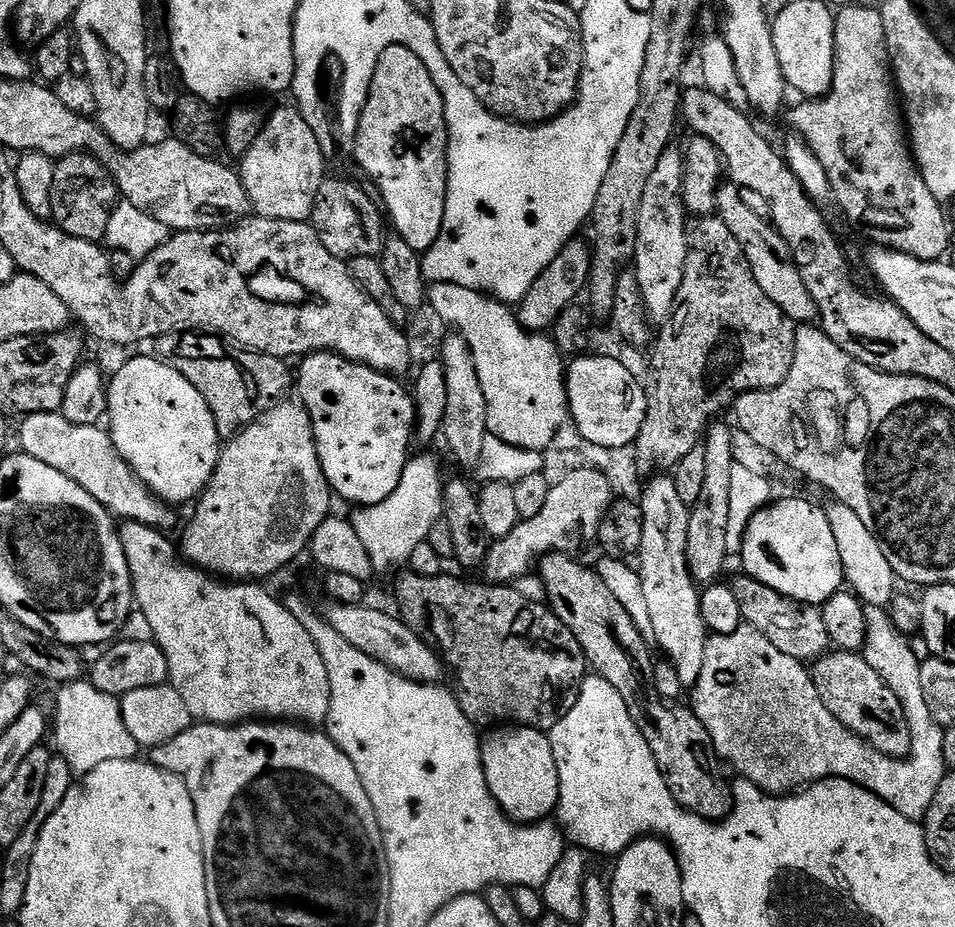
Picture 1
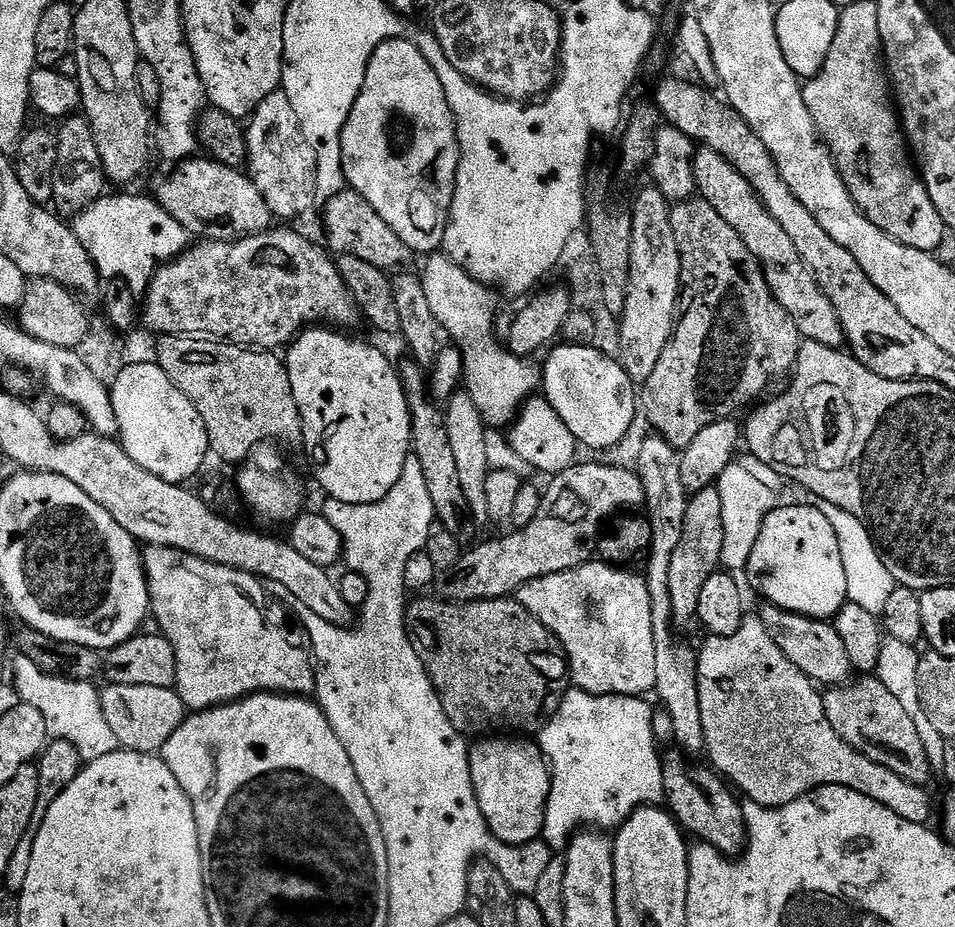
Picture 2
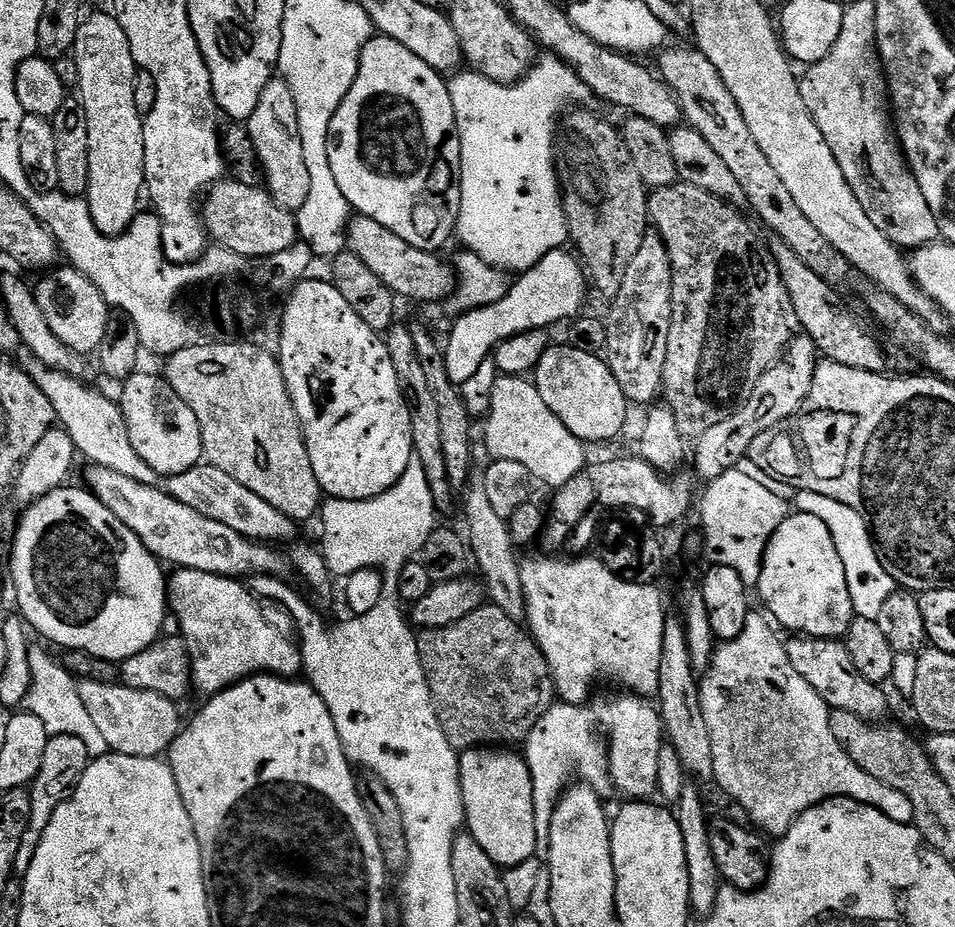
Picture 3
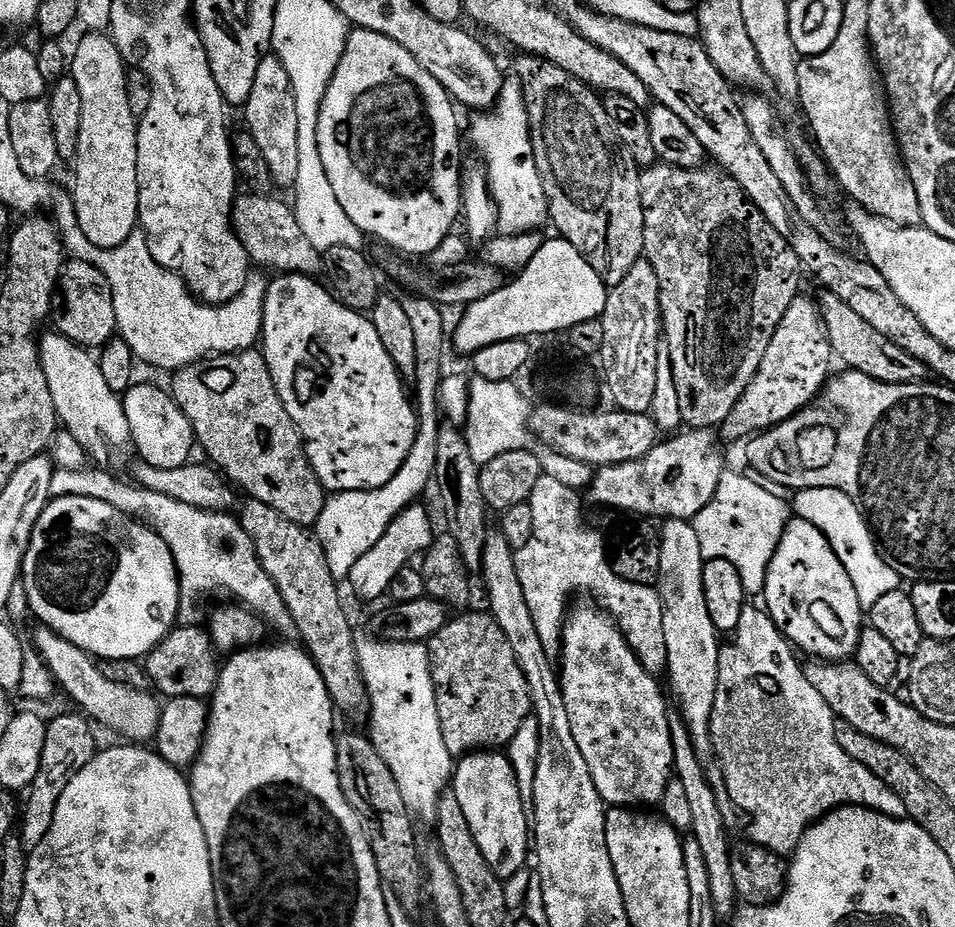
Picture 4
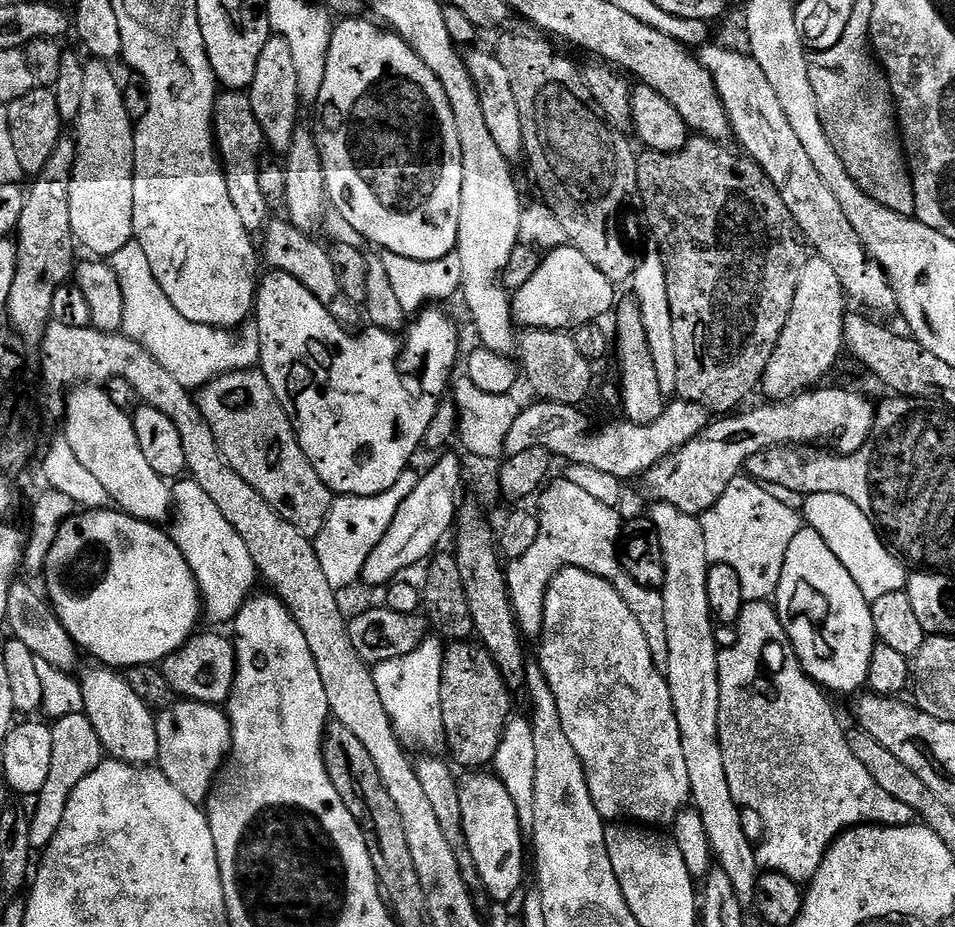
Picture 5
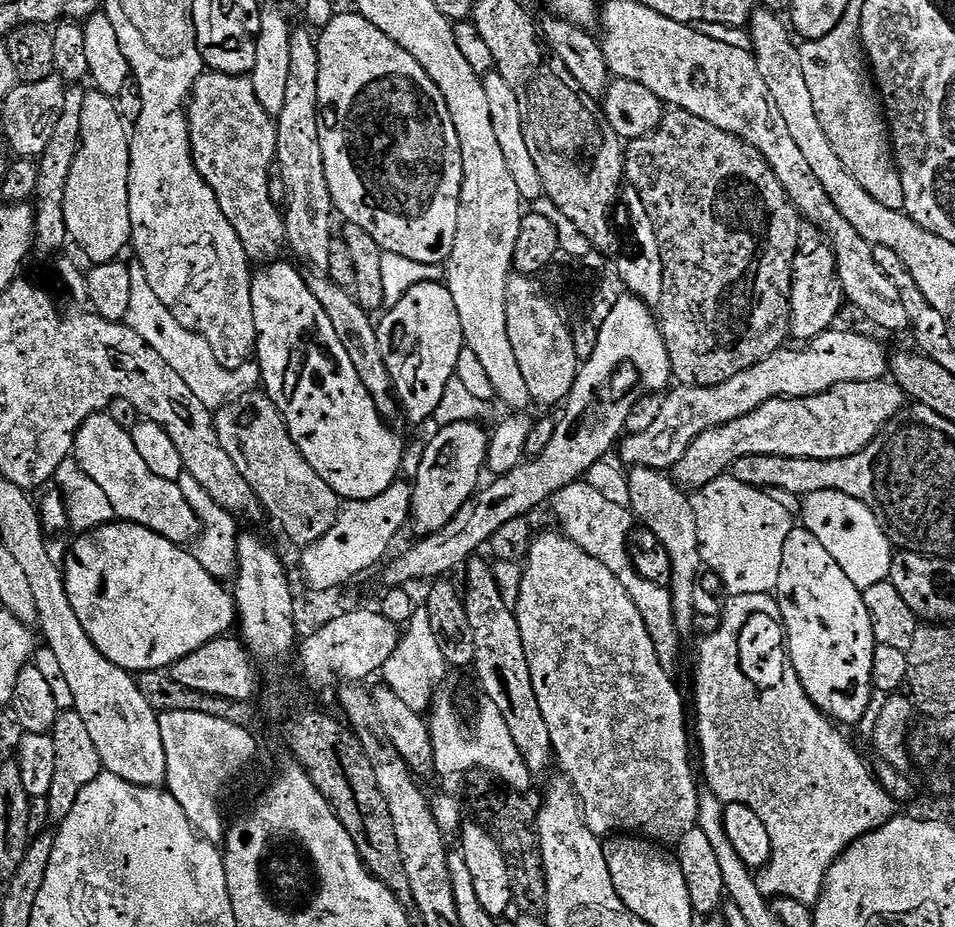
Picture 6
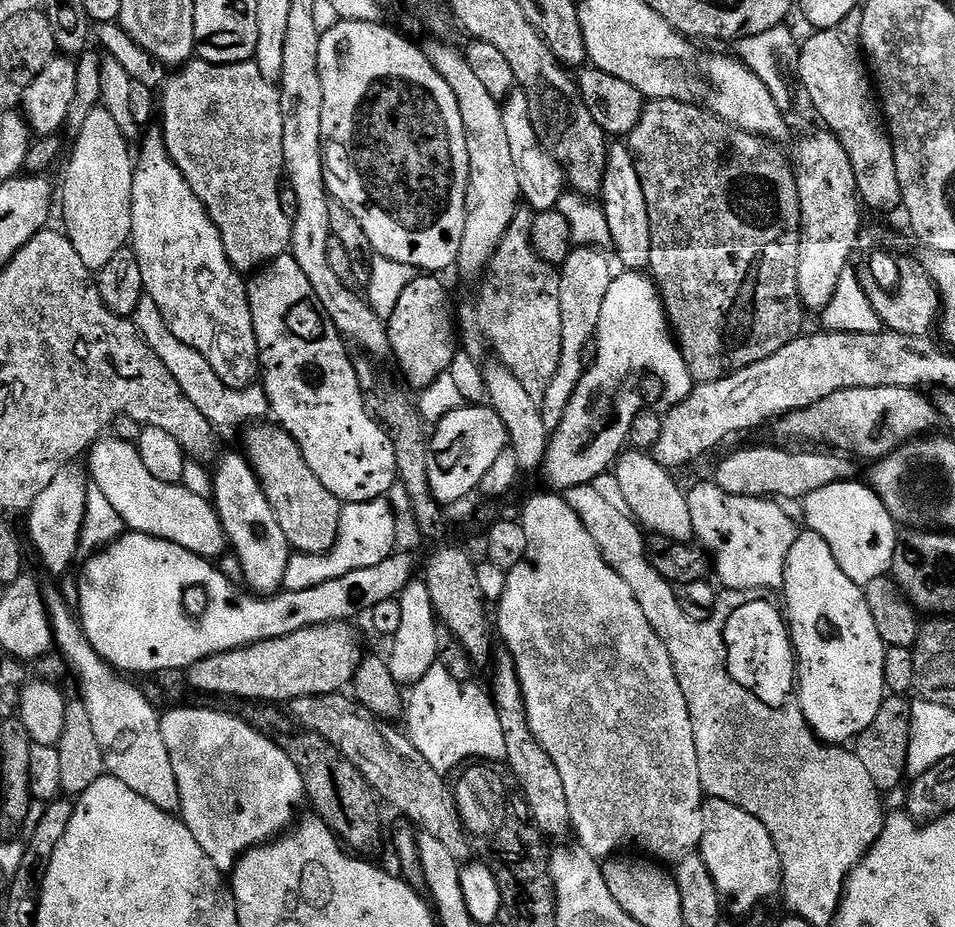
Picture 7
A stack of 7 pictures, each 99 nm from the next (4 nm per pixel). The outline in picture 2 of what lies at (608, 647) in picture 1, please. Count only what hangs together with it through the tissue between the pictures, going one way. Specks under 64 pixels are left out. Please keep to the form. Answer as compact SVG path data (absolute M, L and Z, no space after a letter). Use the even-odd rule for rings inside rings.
M673 751L665 754L660 770L667 811L675 816L685 833L693 832L699 843L714 846L723 856L739 857L748 843L744 804L736 801L737 793L715 771L707 770L696 780L684 752ZM704 792L708 792L708 796Z

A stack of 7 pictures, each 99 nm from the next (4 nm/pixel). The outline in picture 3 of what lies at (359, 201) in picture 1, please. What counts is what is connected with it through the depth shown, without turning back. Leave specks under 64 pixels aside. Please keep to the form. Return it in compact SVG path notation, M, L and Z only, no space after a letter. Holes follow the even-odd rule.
M356 214L348 221L347 251L354 253L366 266L370 266L373 274L378 274L382 282L386 282L389 290L398 298L404 296L408 300L417 300L420 304L436 304L447 301L456 290L456 273L449 261L439 260L435 252L418 250L418 246L410 246L410 242L402 242L394 230L386 230L382 222L374 222L374 218Z

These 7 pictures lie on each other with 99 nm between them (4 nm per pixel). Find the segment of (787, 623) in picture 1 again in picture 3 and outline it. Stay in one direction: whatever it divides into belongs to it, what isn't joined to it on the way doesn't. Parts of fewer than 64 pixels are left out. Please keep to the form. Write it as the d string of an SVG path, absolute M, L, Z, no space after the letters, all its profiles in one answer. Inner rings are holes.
M793 635L787 641L790 666L818 690L824 697L829 709L837 712L849 712L858 718L869 722L880 722L888 712L888 700L884 697L884 688L881 685L862 678L858 666L854 666L854 658L850 654L847 643L840 640L823 640L813 636Z

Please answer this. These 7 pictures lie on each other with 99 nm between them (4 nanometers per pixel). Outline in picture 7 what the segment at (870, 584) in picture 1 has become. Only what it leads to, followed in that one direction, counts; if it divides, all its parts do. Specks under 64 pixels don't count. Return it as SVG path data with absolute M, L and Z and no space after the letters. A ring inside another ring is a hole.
M856 478L840 480L805 496L802 507L808 519L807 527L817 532L826 546L830 546L838 566L842 566L842 574L846 574L850 582L867 586L879 576L889 575L898 539L898 525L871 486L859 484Z

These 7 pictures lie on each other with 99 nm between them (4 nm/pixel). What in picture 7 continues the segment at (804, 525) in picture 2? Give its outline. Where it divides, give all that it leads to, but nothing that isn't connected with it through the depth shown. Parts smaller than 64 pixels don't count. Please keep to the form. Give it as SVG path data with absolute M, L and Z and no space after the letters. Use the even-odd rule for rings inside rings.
M804 530L797 535L794 546L790 546L790 554L786 554L782 595L784 595L786 620L790 625L792 647L796 649L798 695L802 714L815 736L825 744L847 745L855 741L870 726L886 697L884 686L886 645L878 634L878 626L874 626L870 606L864 597L864 588L850 582L850 578L842 574L842 566L838 566L830 546L826 546L826 542L817 532Z

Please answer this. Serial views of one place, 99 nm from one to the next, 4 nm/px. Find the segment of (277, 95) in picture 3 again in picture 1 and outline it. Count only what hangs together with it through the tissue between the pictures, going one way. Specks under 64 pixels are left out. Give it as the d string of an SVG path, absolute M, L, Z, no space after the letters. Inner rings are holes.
M295 106L280 108L273 116L269 115L265 119L264 128L258 134L258 138L238 164L240 180L244 183L251 211L255 215L265 216L271 220L307 221L314 210L319 187L326 179L324 160L326 160L326 154L314 134L314 130L310 130L306 118L302 118L302 114Z

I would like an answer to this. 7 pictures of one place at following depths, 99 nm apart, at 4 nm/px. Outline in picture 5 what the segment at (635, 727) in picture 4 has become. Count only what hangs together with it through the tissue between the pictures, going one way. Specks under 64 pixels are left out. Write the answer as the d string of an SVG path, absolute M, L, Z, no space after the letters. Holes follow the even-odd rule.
M563 567L553 576L544 595L544 626L538 637L540 657L538 663L550 682L550 690L554 690L554 702L558 702L558 718L562 718L562 730L566 730L566 738L570 738L570 746L574 746L574 754L584 767L586 782L590 786L590 798L594 798L594 806L598 814L606 822L639 822L644 826L671 825L672 820L683 808L689 807L692 791L690 790L690 773L686 771L686 754L682 754L682 734L678 730L678 718L674 714L674 702L670 698L670 686L665 673L656 669L650 654L650 645L642 625L632 609L622 600L613 584L600 576L590 574L581 568Z

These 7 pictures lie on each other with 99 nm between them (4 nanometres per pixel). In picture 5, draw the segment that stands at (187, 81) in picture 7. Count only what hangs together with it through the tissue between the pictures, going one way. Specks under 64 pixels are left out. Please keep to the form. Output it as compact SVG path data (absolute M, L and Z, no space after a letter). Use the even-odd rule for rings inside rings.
M224 90L217 95L214 139L220 166L224 169L226 190L230 190L230 202L234 202L234 210L238 210L242 218L242 226L253 234L263 233L270 219L270 209L262 195L262 186L258 186L258 174L262 154L266 152L266 141L262 126L254 114L251 95L240 90Z

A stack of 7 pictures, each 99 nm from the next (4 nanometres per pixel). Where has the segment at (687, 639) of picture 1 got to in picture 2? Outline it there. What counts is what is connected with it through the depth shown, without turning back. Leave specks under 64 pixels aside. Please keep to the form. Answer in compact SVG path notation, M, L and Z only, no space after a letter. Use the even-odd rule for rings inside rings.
M655 434L647 435L642 445L636 473L643 484L644 508L651 524L651 554L644 567L644 581L650 592L652 606L652 630L656 647L656 688L655 695L662 700L663 709L671 716L674 725L674 742L685 755L705 751L702 730L701 700L698 698L697 653L678 644L672 637L672 607L670 606L669 574L670 559L682 538L683 519L686 518L689 493L682 482L679 451L665 439Z

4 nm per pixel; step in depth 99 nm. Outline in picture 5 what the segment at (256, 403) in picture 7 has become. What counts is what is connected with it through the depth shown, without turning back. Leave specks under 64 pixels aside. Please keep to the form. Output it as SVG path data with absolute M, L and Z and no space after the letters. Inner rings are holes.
M139 243L122 246L122 250L111 256L110 263L114 274L118 274L118 286L122 286L123 335L150 350L150 354L158 358L158 362L162 362L162 366L166 366L166 370L170 370L170 374L182 382L182 386L199 390L216 376L259 365L260 335L256 329L248 326L235 332L202 326L182 318L182 314L174 310L170 298L166 298L162 286L158 286L158 278L154 278L154 270L150 270L150 258L146 258L146 250L142 250Z

